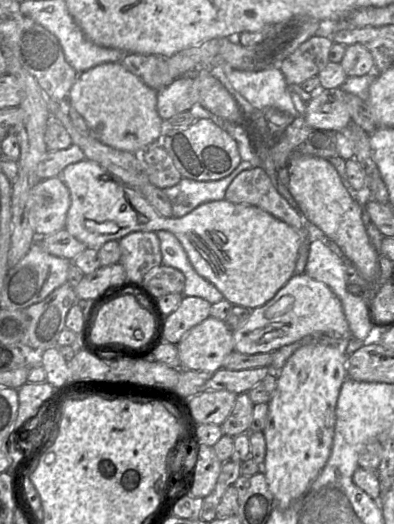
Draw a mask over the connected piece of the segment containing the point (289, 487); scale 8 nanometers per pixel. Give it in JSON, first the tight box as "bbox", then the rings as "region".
{"bbox":[262,342,347,508],"region":[[[312,342],[297,349],[277,373],[277,387],[268,403],[263,431],[266,457],[262,466],[275,508],[289,508],[309,489],[330,457],[337,401],[347,378],[347,359],[342,346]]]}

